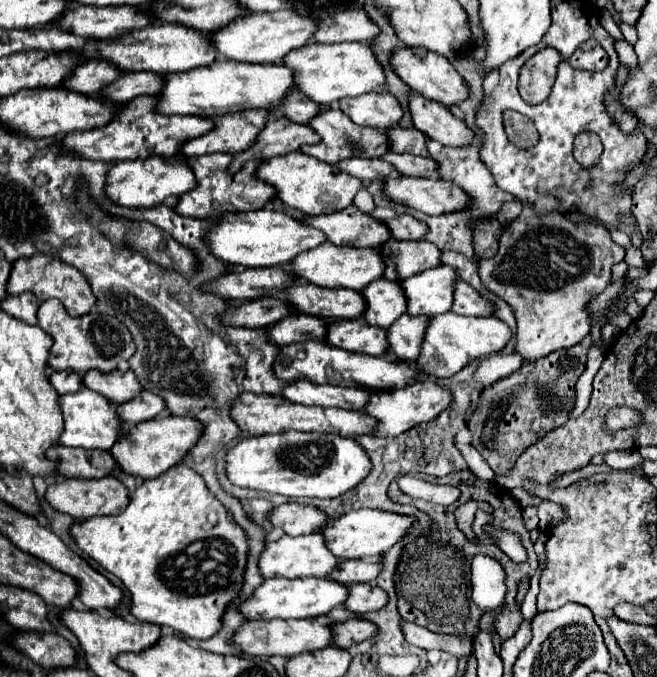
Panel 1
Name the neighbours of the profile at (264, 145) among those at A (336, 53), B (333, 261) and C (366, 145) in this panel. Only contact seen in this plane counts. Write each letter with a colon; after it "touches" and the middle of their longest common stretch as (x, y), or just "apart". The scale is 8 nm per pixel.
A: apart
B: apart
C: touches (317, 134)

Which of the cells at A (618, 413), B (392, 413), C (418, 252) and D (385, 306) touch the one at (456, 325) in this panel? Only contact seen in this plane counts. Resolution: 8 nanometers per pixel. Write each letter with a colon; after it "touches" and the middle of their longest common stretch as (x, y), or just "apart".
A: apart
B: touches (433, 376)
C: apart
D: apart

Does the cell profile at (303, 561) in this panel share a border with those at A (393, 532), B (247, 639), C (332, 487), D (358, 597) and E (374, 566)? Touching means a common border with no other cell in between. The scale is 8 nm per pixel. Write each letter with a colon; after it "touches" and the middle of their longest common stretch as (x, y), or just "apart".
A: touches (327, 547)
B: apart
C: apart
D: apart
E: touches (335, 569)

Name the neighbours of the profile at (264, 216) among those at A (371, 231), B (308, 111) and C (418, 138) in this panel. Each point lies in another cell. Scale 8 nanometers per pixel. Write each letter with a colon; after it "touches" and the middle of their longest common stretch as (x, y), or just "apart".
A: touches (316, 228)
B: apart
C: apart

